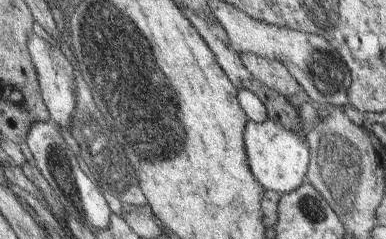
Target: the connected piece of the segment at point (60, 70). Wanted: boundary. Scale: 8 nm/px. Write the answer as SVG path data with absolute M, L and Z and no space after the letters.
M32 31L27 34L26 46L27 53L30 55L31 63L34 65L36 71L36 80L44 106L48 111L49 120L68 130L69 119L74 116L73 112L75 110L75 99L73 95L71 95L74 86L72 81L72 68L69 65L69 61L61 53L59 48L52 46Z

